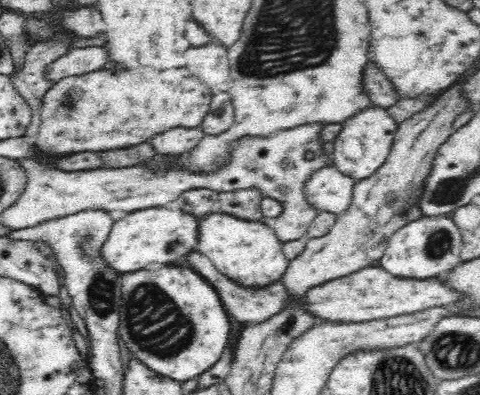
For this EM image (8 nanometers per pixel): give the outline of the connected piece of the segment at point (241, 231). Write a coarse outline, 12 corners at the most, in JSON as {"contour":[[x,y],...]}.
{"contour":[[200,220],[198,249],[244,287],[277,282],[289,262],[261,221]]}

